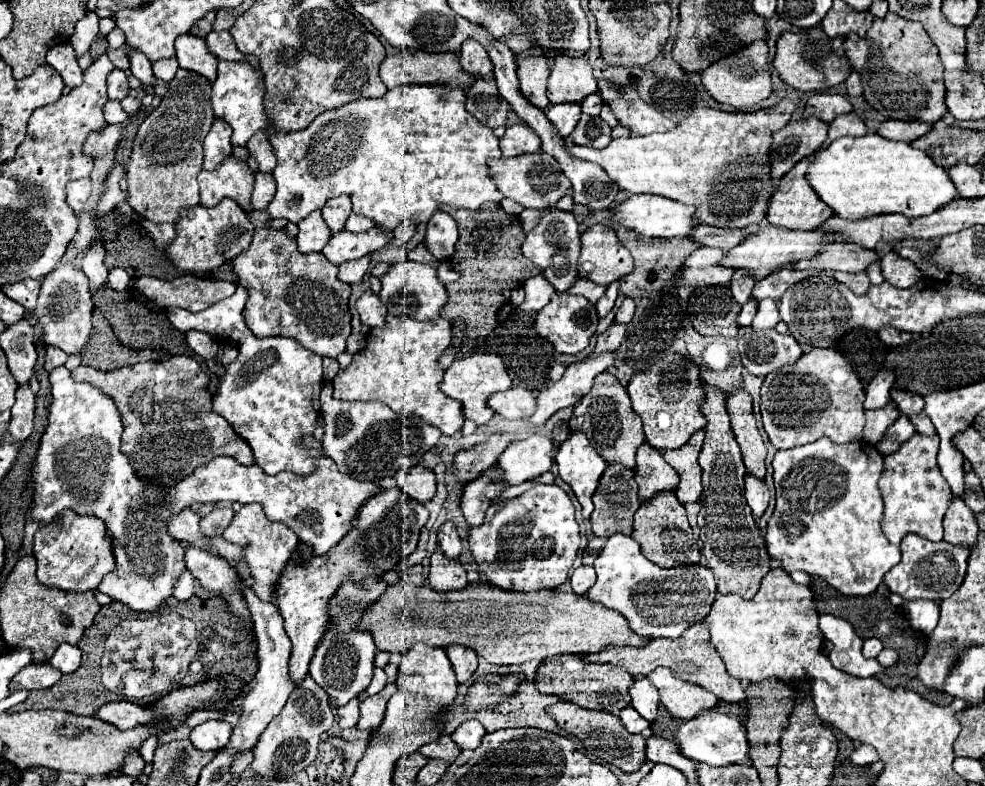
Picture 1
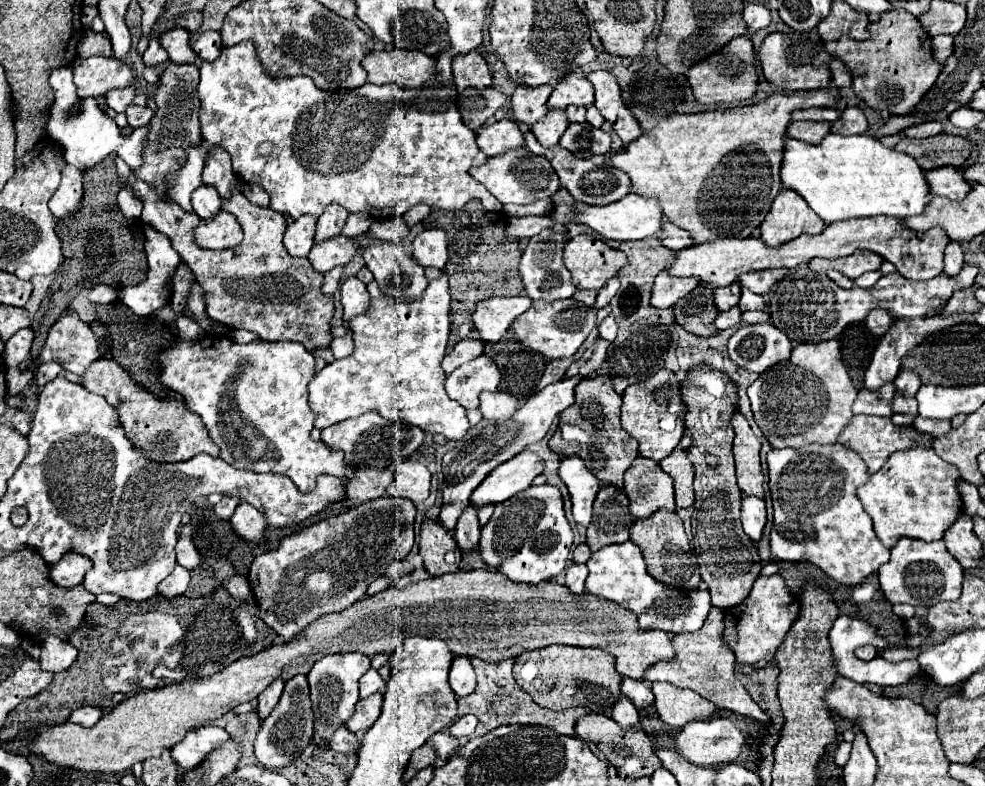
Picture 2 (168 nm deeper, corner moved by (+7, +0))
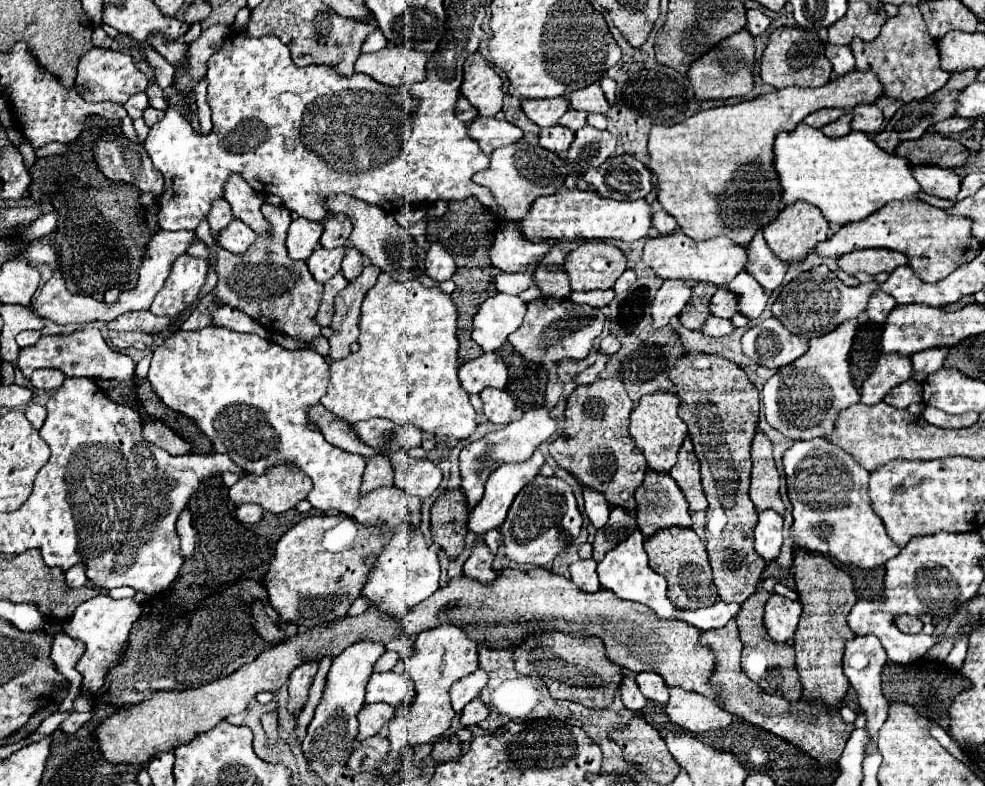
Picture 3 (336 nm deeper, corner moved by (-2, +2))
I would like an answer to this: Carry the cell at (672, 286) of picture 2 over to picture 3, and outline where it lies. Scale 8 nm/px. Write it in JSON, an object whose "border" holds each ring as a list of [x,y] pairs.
{"border":[[[667,279],[663,281],[661,289],[657,291],[653,303],[651,303],[651,315],[653,315],[653,325],[659,329],[669,323],[671,317],[679,315],[687,301],[691,299],[691,287],[687,281],[679,279]]]}

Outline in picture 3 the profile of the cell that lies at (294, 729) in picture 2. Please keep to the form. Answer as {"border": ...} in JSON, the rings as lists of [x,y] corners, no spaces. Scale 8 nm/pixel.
{"border":[[[307,661],[305,665],[297,667],[295,673],[291,673],[291,677],[289,677],[289,701],[287,701],[289,713],[299,713],[305,707],[309,687],[311,687],[313,677],[317,673],[317,665],[319,665],[317,661]]]}

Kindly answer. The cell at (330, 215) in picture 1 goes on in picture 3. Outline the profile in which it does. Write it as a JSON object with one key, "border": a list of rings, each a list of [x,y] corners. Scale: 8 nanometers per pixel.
{"border":[[[341,213],[333,215],[325,221],[325,229],[323,229],[323,235],[321,235],[321,245],[325,249],[347,245],[349,233],[351,233],[351,221],[347,217],[343,217]]]}

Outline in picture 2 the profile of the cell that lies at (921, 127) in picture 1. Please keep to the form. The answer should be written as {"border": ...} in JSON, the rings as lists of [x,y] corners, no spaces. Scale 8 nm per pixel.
{"border":[[[930,121],[930,123],[920,123],[920,125],[914,125],[914,127],[908,127],[904,133],[908,137],[922,139],[922,137],[934,137],[934,135],[942,133],[942,129],[944,129],[944,125],[940,121]]]}

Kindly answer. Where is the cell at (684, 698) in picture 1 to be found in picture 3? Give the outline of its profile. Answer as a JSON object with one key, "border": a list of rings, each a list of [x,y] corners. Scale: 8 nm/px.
{"border":[[[671,687],[669,695],[671,697],[665,707],[669,719],[691,733],[719,731],[725,729],[733,719],[729,711],[721,709],[713,699],[701,697],[699,693]]]}

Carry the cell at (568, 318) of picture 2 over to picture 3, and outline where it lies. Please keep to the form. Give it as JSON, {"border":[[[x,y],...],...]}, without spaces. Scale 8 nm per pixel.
{"border":[[[539,297],[531,303],[527,303],[527,315],[521,323],[521,327],[511,333],[509,341],[511,345],[527,359],[533,363],[547,363],[547,361],[561,361],[565,357],[569,359],[585,359],[593,347],[593,339],[603,331],[605,325],[605,315],[597,309],[597,307],[589,307],[589,305],[575,305],[571,299],[547,299],[547,297]]]}

